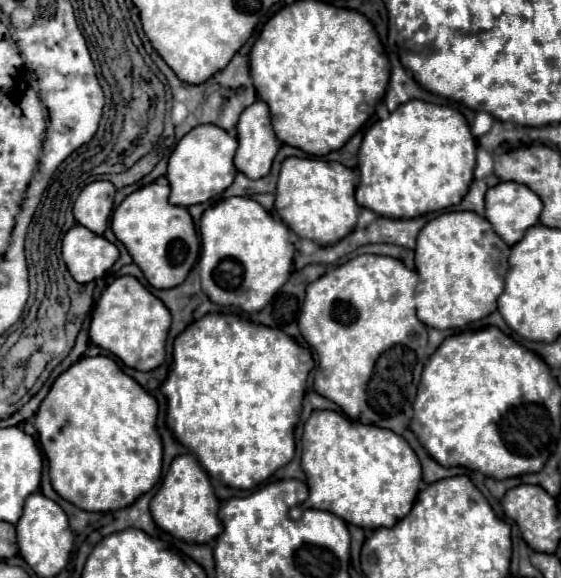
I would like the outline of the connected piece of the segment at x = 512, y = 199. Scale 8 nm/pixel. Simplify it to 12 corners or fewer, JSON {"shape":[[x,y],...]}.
{"shape":[[518,182],[486,192],[486,220],[508,246],[538,224],[540,198]]}

